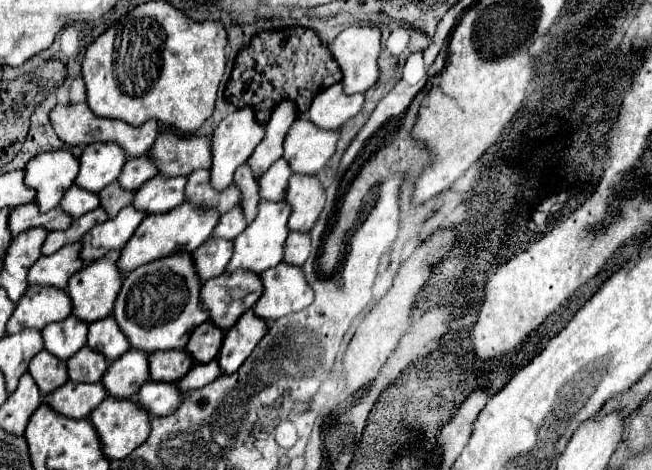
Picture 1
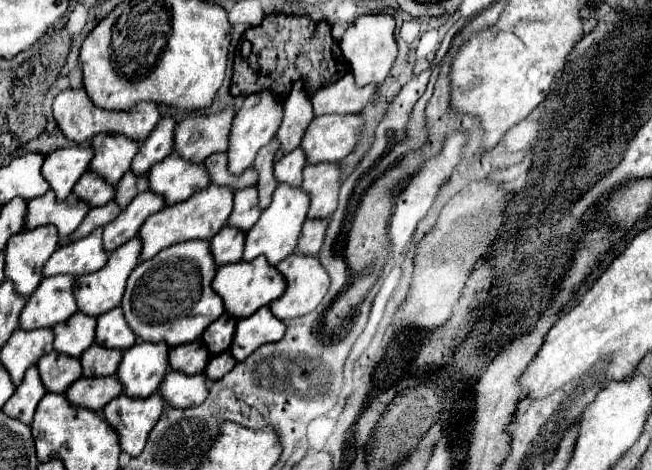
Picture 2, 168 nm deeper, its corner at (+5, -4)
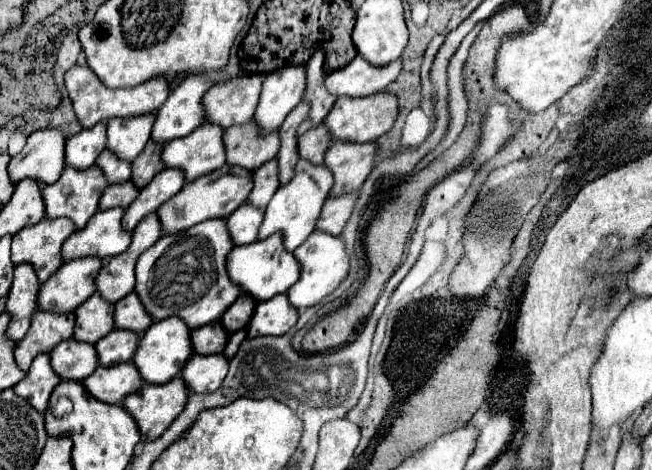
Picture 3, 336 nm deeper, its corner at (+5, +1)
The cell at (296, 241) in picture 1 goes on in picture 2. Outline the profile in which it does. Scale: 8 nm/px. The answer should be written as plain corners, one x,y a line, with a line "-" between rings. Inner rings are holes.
306,219
302,225
302,233
296,245
296,253
302,255
316,255
322,247
324,233
326,233
326,219

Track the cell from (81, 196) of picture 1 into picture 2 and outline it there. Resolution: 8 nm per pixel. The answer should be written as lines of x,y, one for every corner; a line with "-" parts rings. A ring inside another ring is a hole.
84,173
78,183
74,185
74,195
88,203
90,207
100,207
100,205
106,205
108,201
112,201
114,197
114,187
104,183
102,179
98,179
96,175
90,175
90,173

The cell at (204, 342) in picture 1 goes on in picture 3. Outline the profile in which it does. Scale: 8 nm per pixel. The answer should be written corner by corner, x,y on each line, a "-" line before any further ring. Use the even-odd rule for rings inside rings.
240,294
238,300
224,312
222,316
222,324
226,326
228,332
236,332
236,330
242,330
248,326
252,314
254,314
254,308
256,308
256,300
250,296
250,294

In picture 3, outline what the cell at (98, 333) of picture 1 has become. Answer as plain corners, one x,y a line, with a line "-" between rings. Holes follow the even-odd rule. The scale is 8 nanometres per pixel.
136,292
116,302
116,328
126,328
142,334
152,324
150,314
144,310

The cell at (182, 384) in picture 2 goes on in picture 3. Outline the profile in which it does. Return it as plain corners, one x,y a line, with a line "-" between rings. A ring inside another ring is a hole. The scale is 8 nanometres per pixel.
194,354
190,358
190,364
184,366
184,370
182,370
182,376
186,378
186,384
190,386
190,390
200,392
200,394
218,390
222,380
226,378
226,374
228,374
228,358
224,354
208,354
208,356
206,354

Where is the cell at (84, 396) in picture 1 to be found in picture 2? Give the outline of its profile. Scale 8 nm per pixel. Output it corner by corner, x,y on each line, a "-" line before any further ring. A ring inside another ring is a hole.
80,377
66,389
66,399
74,407
84,407
88,411
102,409
110,399
118,395
118,383
112,377

